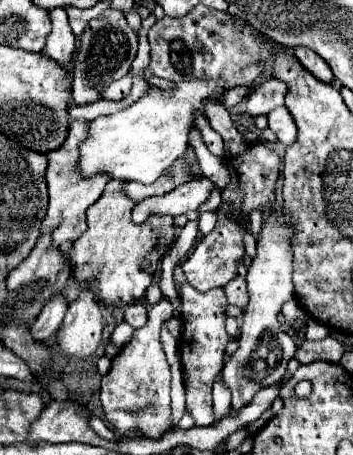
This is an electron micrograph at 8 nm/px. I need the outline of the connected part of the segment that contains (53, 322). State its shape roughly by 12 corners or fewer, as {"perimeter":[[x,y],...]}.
{"perimeter":[[49,299],[31,323],[33,339],[51,339],[63,323],[67,299]]}

